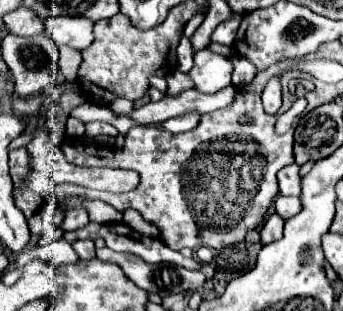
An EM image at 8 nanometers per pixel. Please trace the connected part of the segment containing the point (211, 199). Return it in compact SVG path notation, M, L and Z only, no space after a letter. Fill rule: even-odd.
M285 58L277 66L257 72L251 84L237 86L237 96L227 108L203 114L199 126L189 132L171 134L159 126L133 126L127 132L123 150L117 152L99 142L67 140L61 146L67 162L75 166L127 168L135 170L141 180L135 190L125 194L61 184L53 190L53 196L57 200L73 196L101 200L121 212L135 208L147 222L161 230L161 240L171 250L181 250L185 246L191 250L201 246L221 250L241 242L247 232L263 222L271 202L279 194L277 172L293 164L293 128L285 134L277 134L277 116L267 114L261 106L261 92L267 80L293 62L295 60ZM241 116L247 116L253 122L239 126Z

